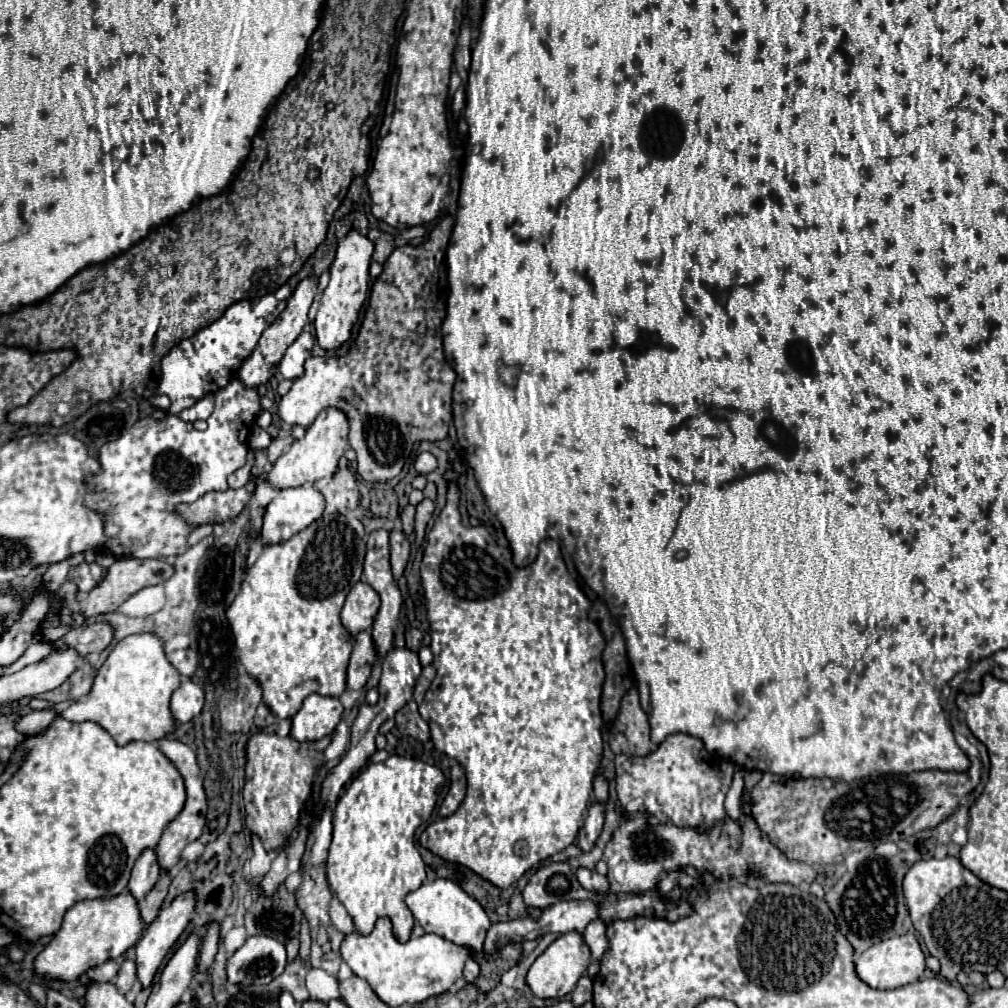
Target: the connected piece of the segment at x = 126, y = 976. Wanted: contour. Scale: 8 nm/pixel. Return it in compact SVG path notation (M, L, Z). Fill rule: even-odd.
M126 958L126 960L120 964L120 970L118 970L118 976L116 976L114 984L116 984L118 992L126 994L126 992L134 986L134 982L136 982L136 964L134 964L134 960L128 960L128 958Z

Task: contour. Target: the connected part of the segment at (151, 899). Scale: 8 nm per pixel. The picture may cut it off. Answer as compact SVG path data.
M164 870L164 872L160 874L160 880L156 882L156 886L154 886L154 888L150 890L150 894L140 902L142 920L144 920L146 924L150 924L150 922L158 916L158 910L160 910L160 906L162 906L166 894L168 894L170 882L172 882L172 876Z

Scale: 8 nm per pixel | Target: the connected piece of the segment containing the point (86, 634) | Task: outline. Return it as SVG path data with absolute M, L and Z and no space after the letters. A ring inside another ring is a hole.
M92 622L92 624L84 624L80 628L74 628L72 632L68 632L62 640L54 642L56 648L78 648L78 652L82 652L82 656L90 654L90 652L102 652L110 646L114 638L114 628L108 622Z

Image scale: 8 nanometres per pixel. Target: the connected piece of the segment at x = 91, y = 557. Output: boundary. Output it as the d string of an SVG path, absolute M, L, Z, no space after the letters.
M88 550L88 552L80 552L80 554L72 556L72 558L66 558L66 560L58 562L58 564L52 564L52 566L46 570L46 574L44 574L42 586L44 586L46 590L50 590L50 592L58 592L58 588L62 586L62 582L68 578L70 568L74 568L74 566L78 566L78 564L82 564L82 562L88 562L88 564L96 562L96 554L94 554L92 550Z

